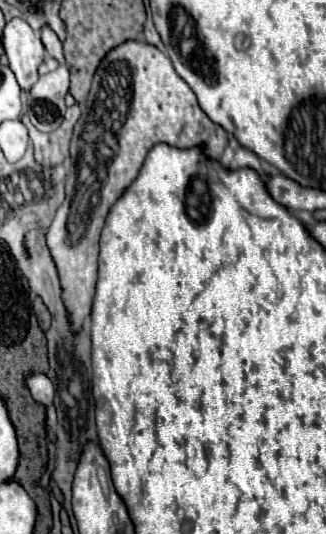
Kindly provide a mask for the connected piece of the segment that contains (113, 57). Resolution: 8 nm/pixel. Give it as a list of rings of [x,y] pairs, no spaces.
[[[124,42],[106,54],[100,62],[92,90],[88,94],[88,108],[82,110],[78,124],[74,126],[72,146],[70,146],[70,166],[66,176],[66,196],[70,202],[62,202],[56,212],[56,218],[48,230],[48,248],[56,262],[60,284],[62,284],[62,302],[66,306],[68,324],[72,332],[82,330],[84,320],[90,316],[94,284],[96,284],[96,266],[98,266],[98,240],[100,230],[104,228],[108,210],[124,194],[124,190],[136,180],[146,154],[156,144],[168,144],[174,148],[202,148],[210,160],[218,160],[228,146],[228,136],[222,126],[214,124],[198,106],[190,86],[176,74],[170,58],[146,42]]]

